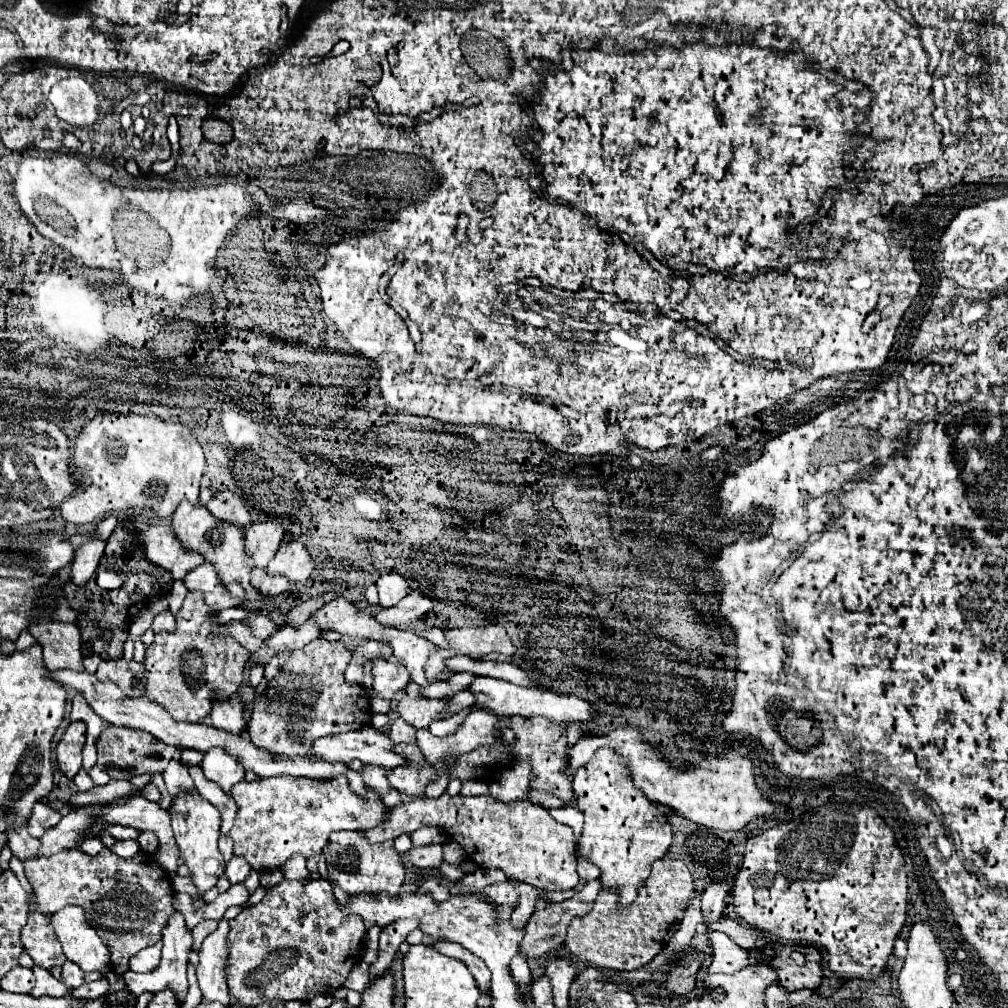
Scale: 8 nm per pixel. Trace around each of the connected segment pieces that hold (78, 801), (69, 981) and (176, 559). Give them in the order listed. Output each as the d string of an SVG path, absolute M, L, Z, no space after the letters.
M111 780L109 784L105 786L95 786L93 790L89 792L77 792L69 798L67 806L69 808L87 808L87 806L103 806L103 804L109 804L117 798L129 798L137 792L139 788L133 786L129 780Z
M65 962L63 964L63 972L61 972L61 982L67 986L67 988L79 988L81 984L85 982L91 982L91 980L97 980L97 978L103 978L99 972L83 972L77 964L73 962Z
M175 532L171 536L159 536L159 564L161 568L169 570L175 580L183 580L187 572L203 564L205 558L193 558L193 550L187 550L177 540Z

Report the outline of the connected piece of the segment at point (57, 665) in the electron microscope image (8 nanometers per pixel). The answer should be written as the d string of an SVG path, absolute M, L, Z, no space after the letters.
M41 618L29 628L29 632L41 644L43 660L49 670L83 670L81 634L75 624Z

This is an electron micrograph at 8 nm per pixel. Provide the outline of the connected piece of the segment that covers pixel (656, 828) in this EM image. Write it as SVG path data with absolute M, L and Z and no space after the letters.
M599 748L575 776L575 804L585 814L585 828L579 852L603 870L603 890L617 890L621 904L633 902L637 886L649 878L655 860L661 860L671 846L673 832L667 816L633 784L631 772L613 748Z

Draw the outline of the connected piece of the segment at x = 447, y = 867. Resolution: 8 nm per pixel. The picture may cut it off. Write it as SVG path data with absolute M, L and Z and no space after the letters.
M443 862L443 864L439 866L439 872L441 872L441 876L449 878L451 882L461 880L461 878L465 876L465 874L463 874L463 870L461 870L461 864L447 864L447 862Z

